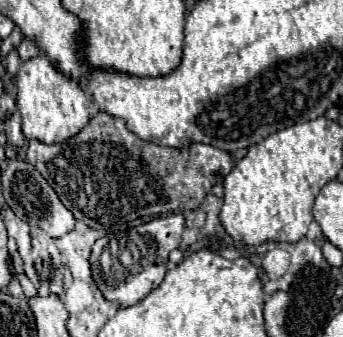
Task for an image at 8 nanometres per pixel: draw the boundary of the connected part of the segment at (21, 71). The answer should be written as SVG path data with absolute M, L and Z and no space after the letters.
M46 54L20 64L16 74L16 88L16 104L22 114L22 132L28 140L36 138L44 144L64 142L76 136L76 132L80 132L90 120L90 98L86 90L78 80L72 80L70 76L60 72Z

